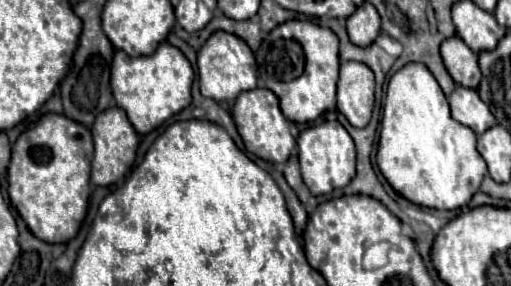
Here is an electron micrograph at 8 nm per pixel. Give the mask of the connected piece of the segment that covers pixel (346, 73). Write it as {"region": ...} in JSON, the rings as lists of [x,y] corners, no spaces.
{"region":[[[342,62],[338,80],[338,110],[356,128],[364,128],[370,122],[374,108],[374,74],[362,62]]]}

